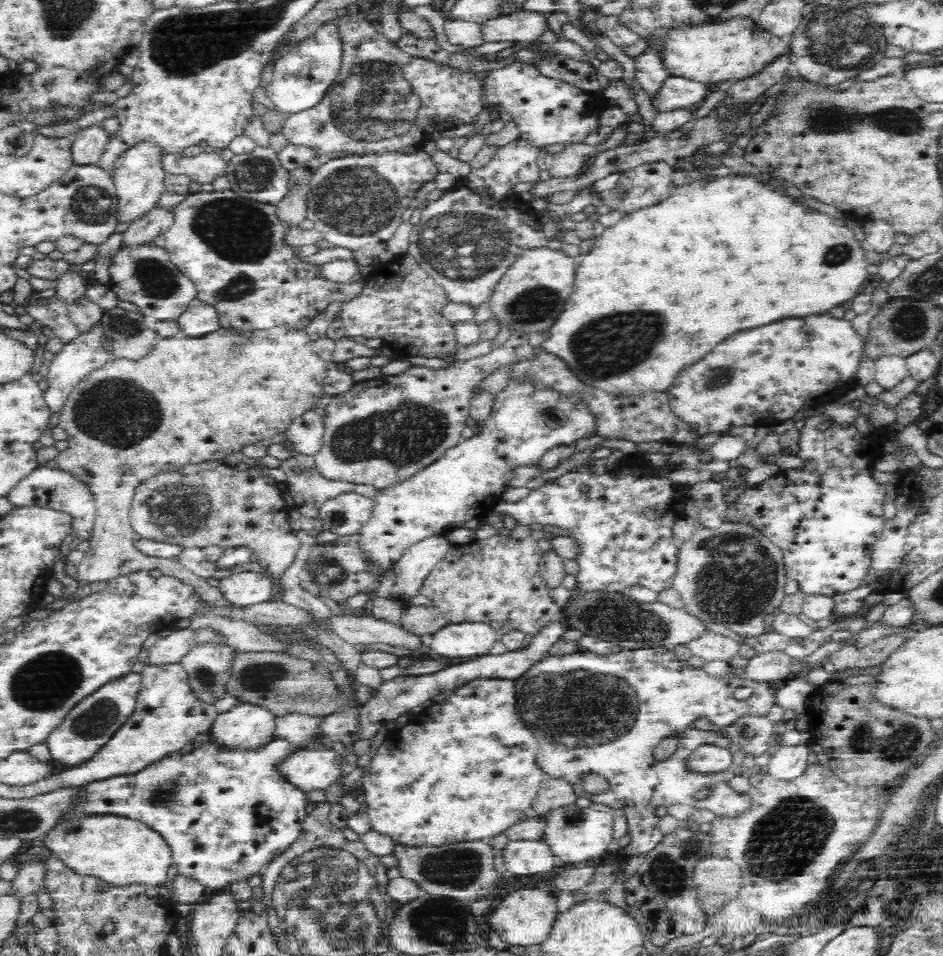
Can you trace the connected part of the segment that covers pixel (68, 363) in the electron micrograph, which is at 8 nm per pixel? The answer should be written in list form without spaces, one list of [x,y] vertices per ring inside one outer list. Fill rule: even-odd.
[[[101,323],[94,326],[88,334],[80,334],[72,342],[63,344],[59,352],[53,356],[53,360],[48,368],[48,374],[44,378],[48,381],[48,388],[43,392],[43,399],[51,414],[58,414],[64,406],[65,400],[70,396],[70,392],[78,385],[92,370],[100,368],[110,358],[110,349],[102,347],[104,342]]]

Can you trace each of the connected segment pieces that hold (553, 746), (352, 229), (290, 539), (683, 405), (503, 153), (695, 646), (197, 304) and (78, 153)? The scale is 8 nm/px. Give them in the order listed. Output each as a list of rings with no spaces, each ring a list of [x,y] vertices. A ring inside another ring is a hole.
[[[638,648],[637,650],[621,650],[616,654],[596,654],[590,651],[572,652],[572,654],[547,655],[540,662],[532,665],[524,676],[515,680],[516,711],[526,729],[534,733],[540,750],[537,762],[546,776],[566,779],[578,796],[590,798],[590,792],[582,787],[582,780],[588,774],[603,776],[609,784],[606,792],[600,793],[600,802],[608,804],[612,810],[622,810],[627,820],[630,844],[626,848],[625,858],[639,854],[648,855],[664,838],[658,829],[659,817],[656,815],[658,806],[676,803],[691,804],[694,808],[708,809],[716,817],[736,818],[751,803],[749,792],[738,793],[730,786],[730,780],[742,773],[743,760],[746,757],[729,738],[720,736],[714,731],[694,728],[694,722],[706,718],[708,722],[720,728],[732,726],[744,715],[766,715],[775,703],[776,686],[769,683],[747,682],[745,678],[735,676],[737,669],[730,670],[730,678],[712,679],[703,668],[692,668],[674,656],[674,652],[657,648]],[[740,686],[752,688],[752,694],[745,700],[734,697],[734,691]],[[666,738],[678,738],[674,754],[665,760],[656,760],[654,748]],[[713,744],[731,750],[733,763],[722,772],[698,772],[688,767],[688,756],[700,746]],[[708,790],[710,794],[702,800],[694,798],[696,792]]]
[[[418,150],[410,154],[402,152],[374,153],[365,156],[344,156],[333,158],[322,164],[310,180],[308,192],[307,219],[314,223],[320,234],[332,246],[350,248],[354,251],[353,260],[362,268],[369,267],[372,257],[380,255],[381,262],[390,263],[395,259],[388,249],[386,242],[393,238],[395,231],[403,222],[404,210],[408,210],[408,203],[430,180],[437,175],[437,167],[428,152]]]
[[[208,461],[200,464],[186,464],[174,472],[160,474],[150,480],[144,480],[131,500],[129,523],[133,532],[140,538],[154,539],[168,544],[184,547],[220,546],[248,548],[253,562],[280,578],[282,572],[294,562],[294,555],[299,547],[294,527],[289,522],[290,509],[273,477],[264,476],[251,467],[244,471],[236,470],[221,461]]]
[[[829,314],[784,318],[752,330],[740,330],[722,340],[704,358],[692,362],[676,374],[674,382],[667,390],[669,403],[672,411],[680,419],[690,423],[700,436],[708,433],[724,434],[729,428],[742,425],[758,428],[775,426],[782,420],[792,418],[800,410],[833,403],[854,388],[856,372],[865,354],[864,345],[865,341],[850,321],[833,318]]]
[[[518,138],[507,146],[498,149],[496,156],[480,170],[471,170],[468,176],[461,177],[451,191],[423,207],[421,220],[410,233],[410,256],[439,284],[449,302],[465,304],[478,310],[484,300],[493,293],[496,283],[508,267],[524,252],[533,248],[546,247],[548,238],[543,234],[542,222],[536,219],[529,204],[516,204],[513,201],[514,185],[518,182],[534,182],[539,179],[537,157],[539,149],[526,139]]]
[[[708,632],[700,638],[689,641],[686,649],[691,656],[698,656],[702,662],[724,661],[728,664],[739,653],[741,645],[727,636]]]
[[[192,299],[188,308],[177,318],[180,335],[189,339],[216,332],[221,326],[216,309],[201,300]]]
[[[92,124],[88,128],[79,130],[71,148],[74,164],[96,164],[104,154],[108,140],[109,133],[102,124]]]

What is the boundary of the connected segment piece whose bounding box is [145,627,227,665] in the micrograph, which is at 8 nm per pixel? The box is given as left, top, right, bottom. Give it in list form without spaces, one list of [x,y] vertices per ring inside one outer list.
[[[213,628],[167,630],[149,651],[146,664],[180,663],[183,656],[201,645],[227,645],[226,636]]]

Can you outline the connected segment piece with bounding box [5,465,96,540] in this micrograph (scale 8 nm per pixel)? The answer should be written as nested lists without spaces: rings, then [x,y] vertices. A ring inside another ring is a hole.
[[[38,465],[32,472],[24,476],[5,497],[13,506],[40,505],[44,508],[68,512],[73,518],[71,532],[74,534],[74,538],[80,538],[80,540],[92,538],[92,528],[95,526],[96,520],[94,495],[90,491],[90,487],[84,481],[76,479],[71,472],[58,467],[48,468],[48,466]]]

